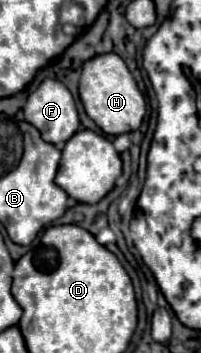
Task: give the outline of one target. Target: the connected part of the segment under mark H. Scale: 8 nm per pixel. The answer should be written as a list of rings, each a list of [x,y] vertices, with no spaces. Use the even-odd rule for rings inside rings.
[[[102,54],[84,62],[80,76],[80,100],[86,114],[98,124],[98,128],[108,136],[126,134],[138,130],[146,114],[146,102],[138,90],[136,80],[126,68],[118,54]]]

